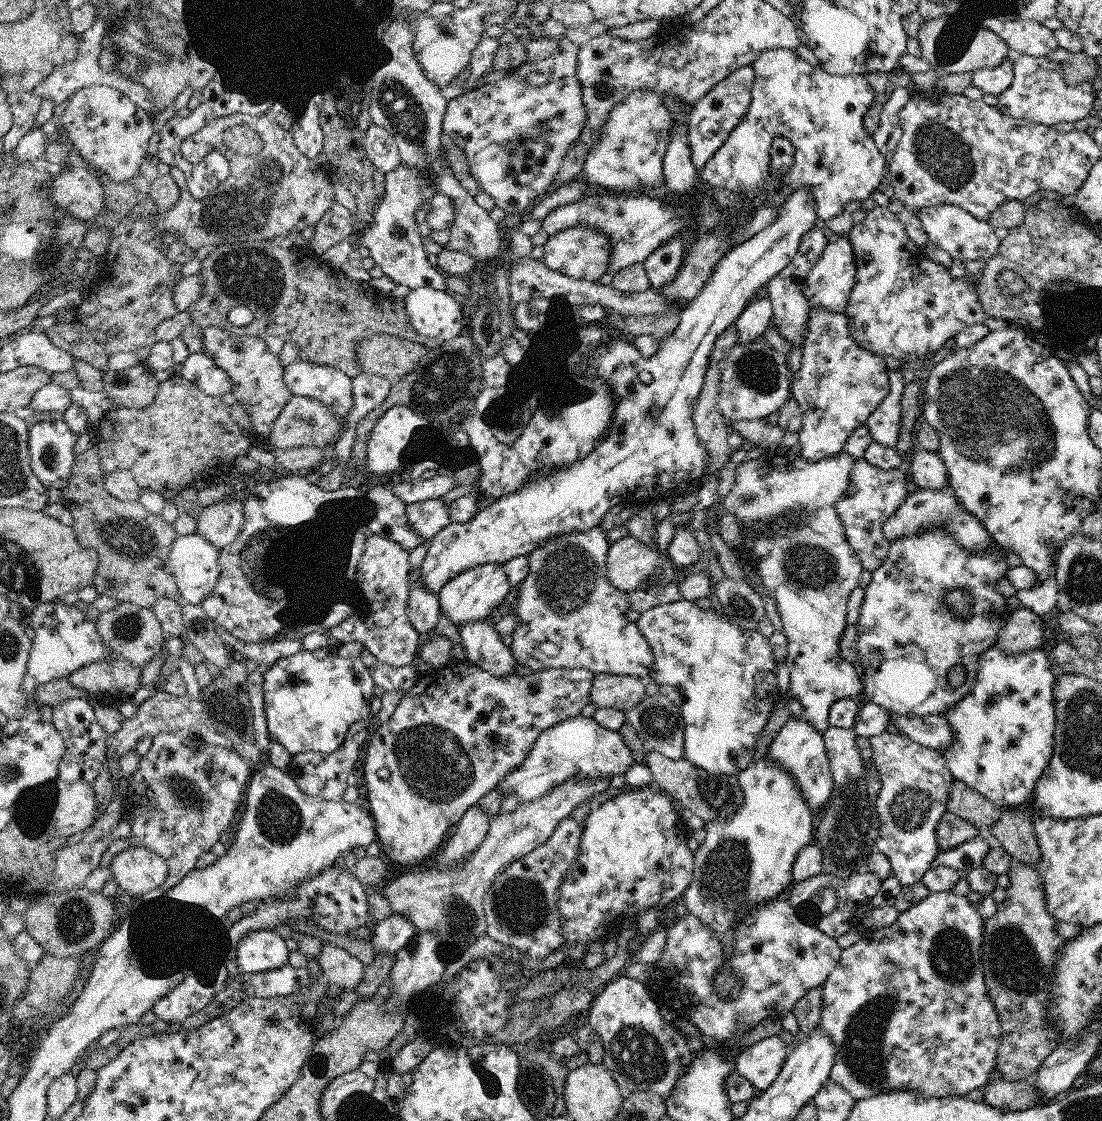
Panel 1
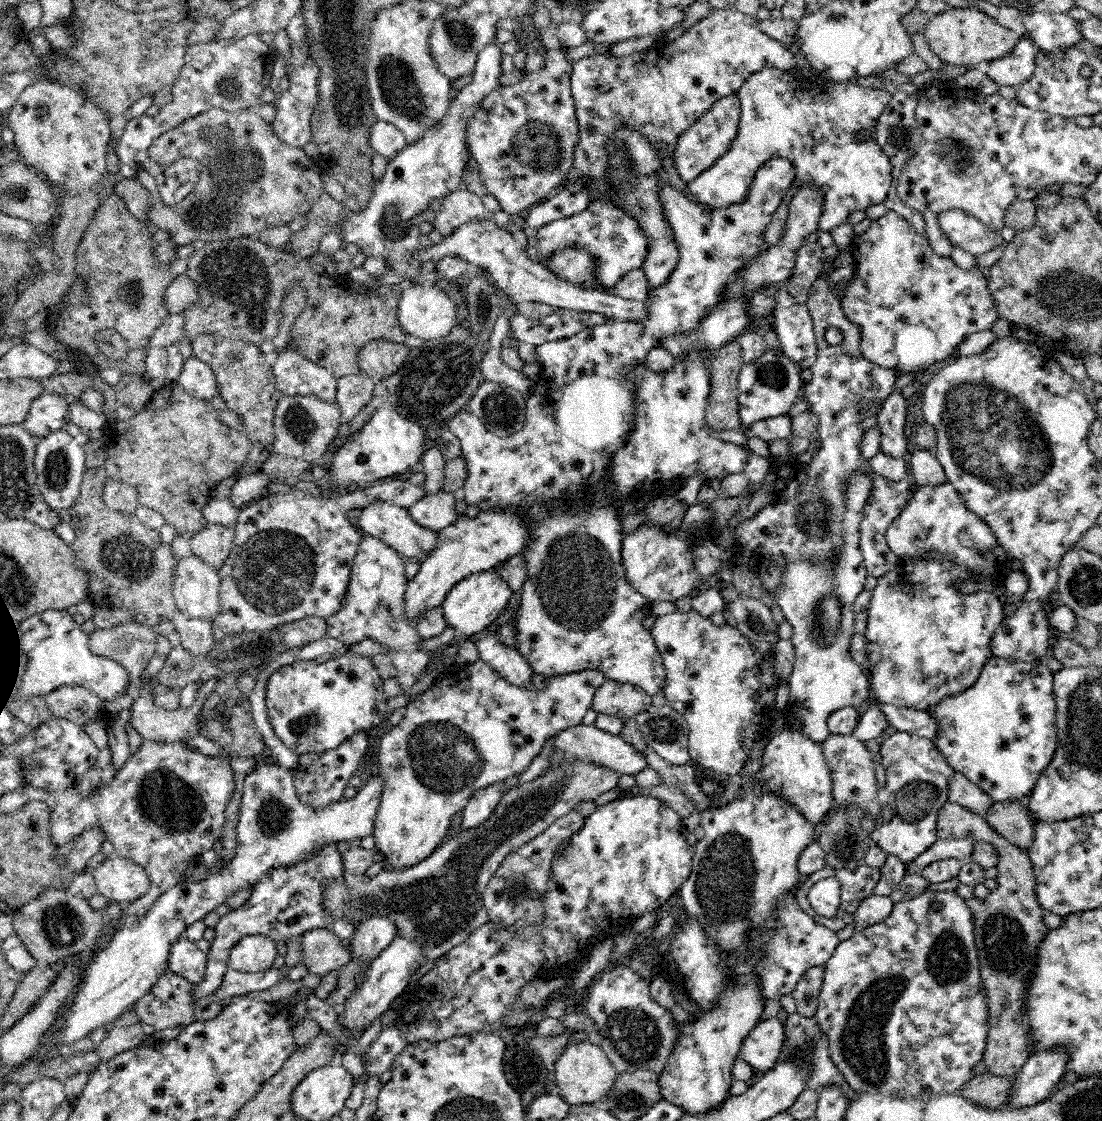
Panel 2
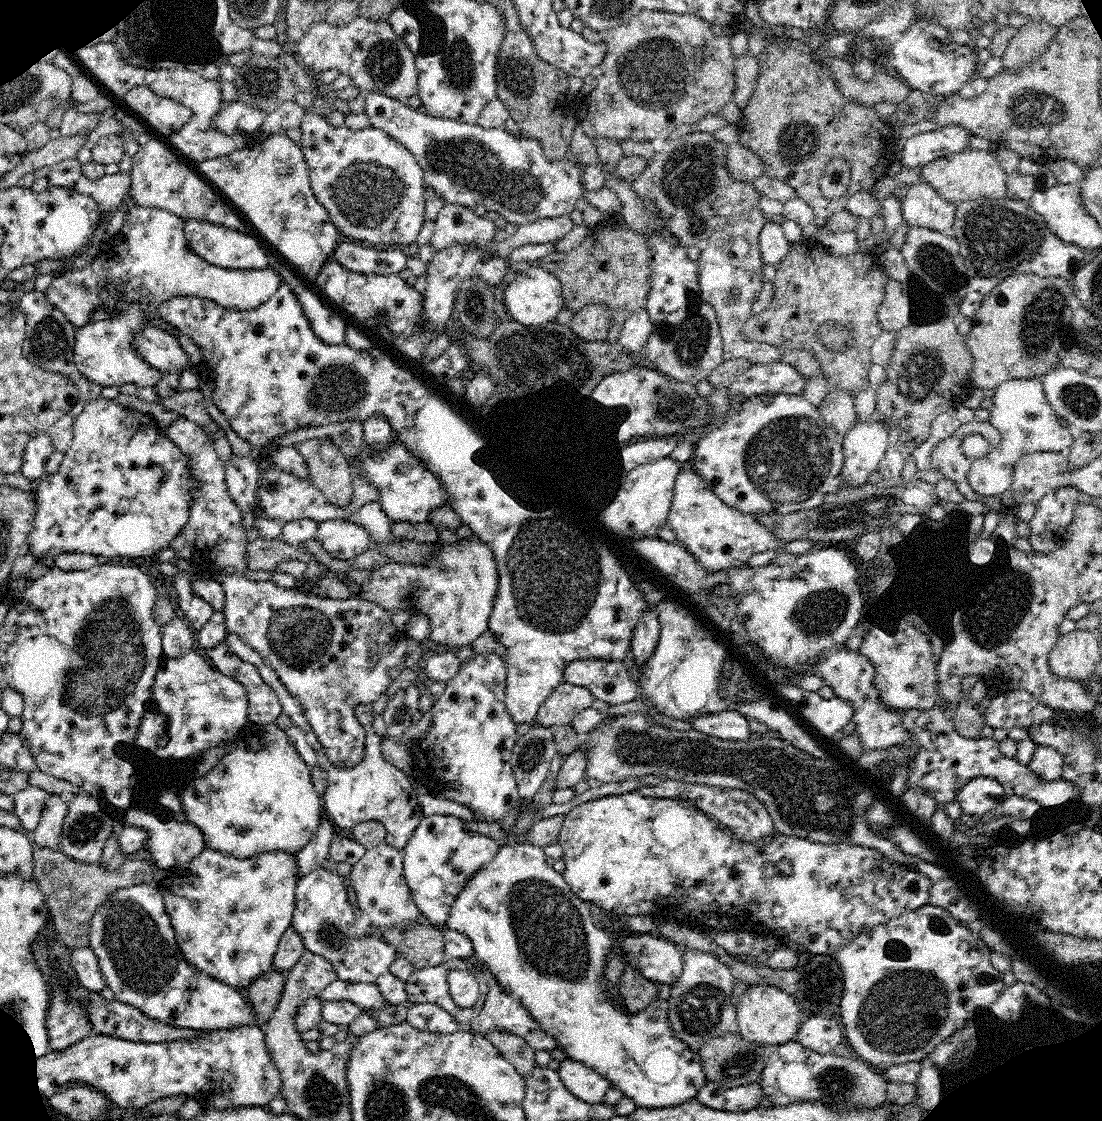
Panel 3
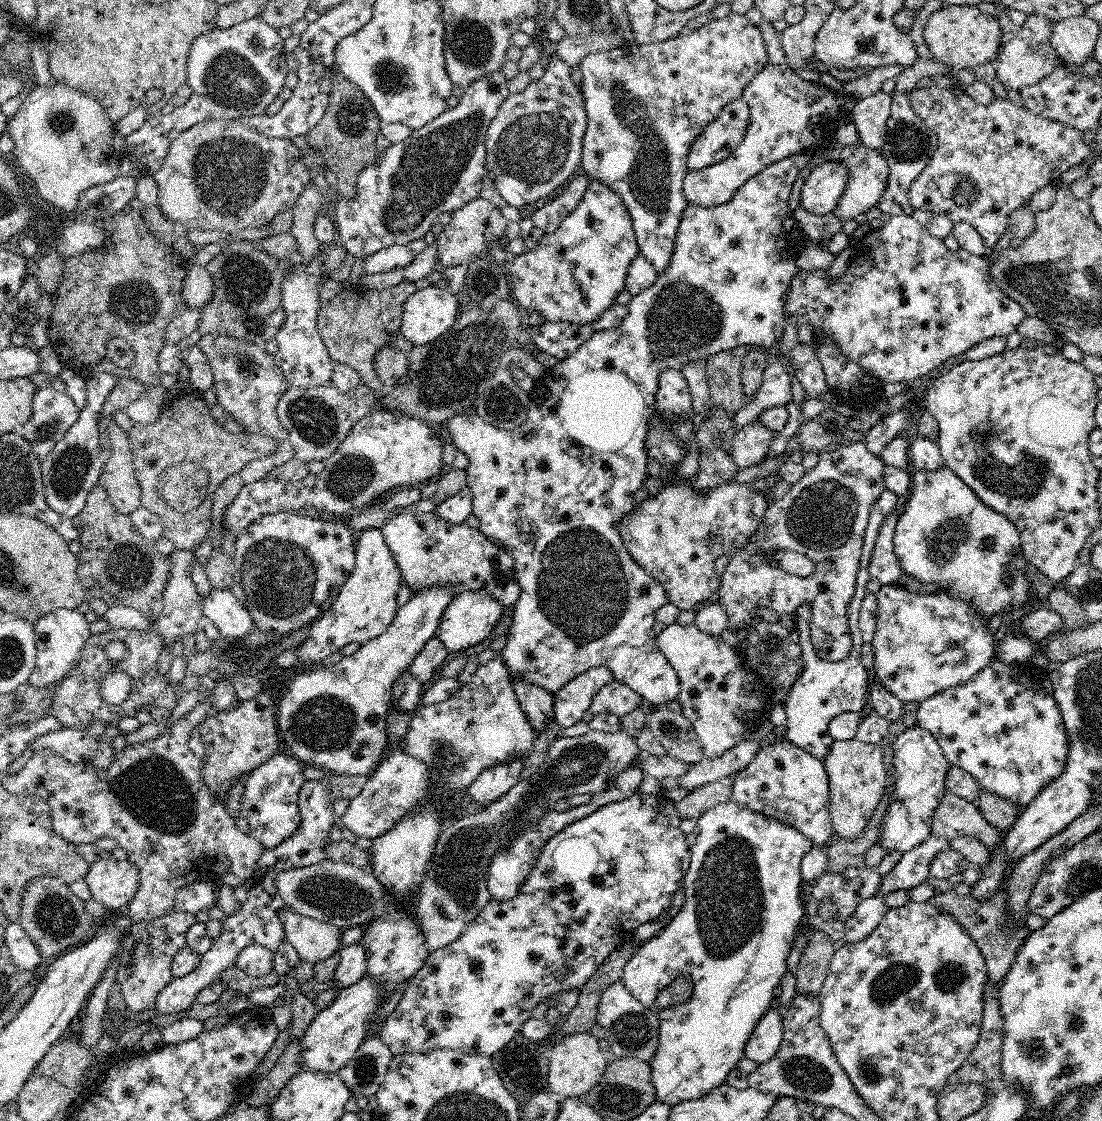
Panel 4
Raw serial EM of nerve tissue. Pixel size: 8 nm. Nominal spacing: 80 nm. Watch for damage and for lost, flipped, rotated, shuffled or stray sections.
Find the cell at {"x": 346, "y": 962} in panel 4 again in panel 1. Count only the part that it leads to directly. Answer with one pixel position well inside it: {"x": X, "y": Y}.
{"x": 397, "y": 931}

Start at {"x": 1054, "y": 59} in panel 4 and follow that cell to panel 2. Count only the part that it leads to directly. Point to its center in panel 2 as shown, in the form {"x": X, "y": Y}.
{"x": 1014, "y": 70}

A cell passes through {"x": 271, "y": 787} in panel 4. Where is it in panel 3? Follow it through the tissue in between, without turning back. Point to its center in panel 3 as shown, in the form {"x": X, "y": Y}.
{"x": 904, "y": 665}

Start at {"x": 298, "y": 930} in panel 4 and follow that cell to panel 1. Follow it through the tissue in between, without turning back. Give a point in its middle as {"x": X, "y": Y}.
{"x": 340, "y": 968}

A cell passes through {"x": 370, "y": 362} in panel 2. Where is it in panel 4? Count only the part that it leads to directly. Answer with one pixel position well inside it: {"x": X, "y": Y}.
{"x": 392, "y": 365}

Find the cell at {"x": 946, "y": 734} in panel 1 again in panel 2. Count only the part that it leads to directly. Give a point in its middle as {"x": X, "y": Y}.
{"x": 920, "y": 723}

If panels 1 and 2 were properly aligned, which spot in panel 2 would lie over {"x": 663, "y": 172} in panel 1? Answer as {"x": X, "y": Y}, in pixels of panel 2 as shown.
{"x": 651, "y": 194}

